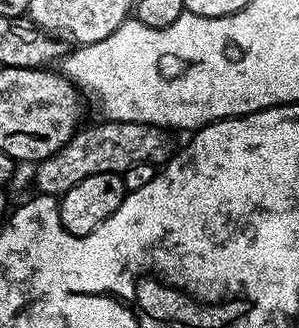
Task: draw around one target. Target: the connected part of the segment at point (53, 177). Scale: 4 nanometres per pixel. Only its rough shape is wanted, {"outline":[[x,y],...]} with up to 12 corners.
{"outline":[[85,125],[35,163],[59,196],[97,172],[123,174],[174,153],[163,126]]}

